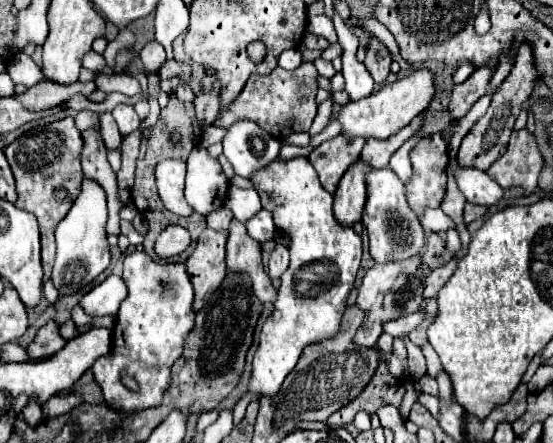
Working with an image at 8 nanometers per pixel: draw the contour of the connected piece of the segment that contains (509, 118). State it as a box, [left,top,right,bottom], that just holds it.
[457,45,535,171]

